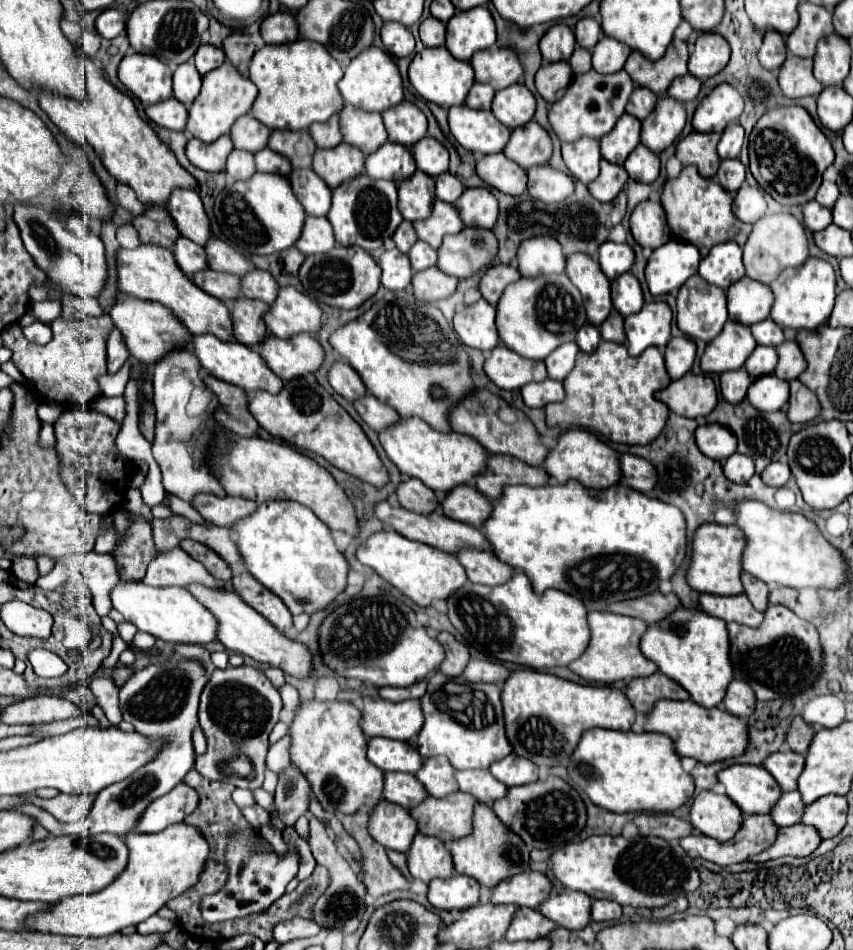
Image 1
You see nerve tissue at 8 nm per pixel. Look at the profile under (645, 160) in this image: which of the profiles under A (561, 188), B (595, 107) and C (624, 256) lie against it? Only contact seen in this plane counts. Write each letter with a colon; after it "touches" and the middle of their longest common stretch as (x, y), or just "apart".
A: apart
B: apart
C: apart

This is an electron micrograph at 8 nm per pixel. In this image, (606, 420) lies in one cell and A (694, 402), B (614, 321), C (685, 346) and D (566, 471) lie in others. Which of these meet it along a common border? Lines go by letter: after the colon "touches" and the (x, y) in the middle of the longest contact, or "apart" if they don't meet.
A: touches (660, 400)
B: touches (612, 341)
C: touches (665, 367)
D: touches (586, 429)

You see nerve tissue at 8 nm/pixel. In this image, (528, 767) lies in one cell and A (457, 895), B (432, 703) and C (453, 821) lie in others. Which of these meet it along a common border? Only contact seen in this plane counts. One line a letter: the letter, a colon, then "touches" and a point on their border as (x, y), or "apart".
A: apart
B: touches (499, 759)
C: apart

